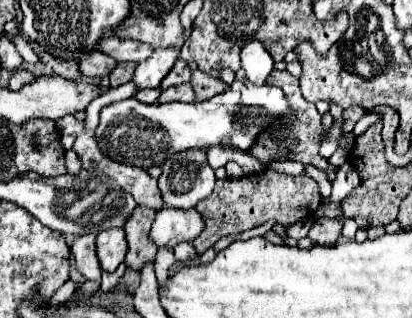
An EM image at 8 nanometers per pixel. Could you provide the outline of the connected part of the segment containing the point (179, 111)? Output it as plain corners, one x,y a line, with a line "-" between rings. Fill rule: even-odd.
239,68
235,82
225,92
205,102
143,104
131,98
109,104
101,110
101,122
95,130
95,138
103,154
107,154
111,160
147,170
151,166
161,166
163,160
167,160
171,154
189,148
233,146
247,152
255,142
255,136
287,112
291,110
279,88
267,84
255,86
243,74
243,68

